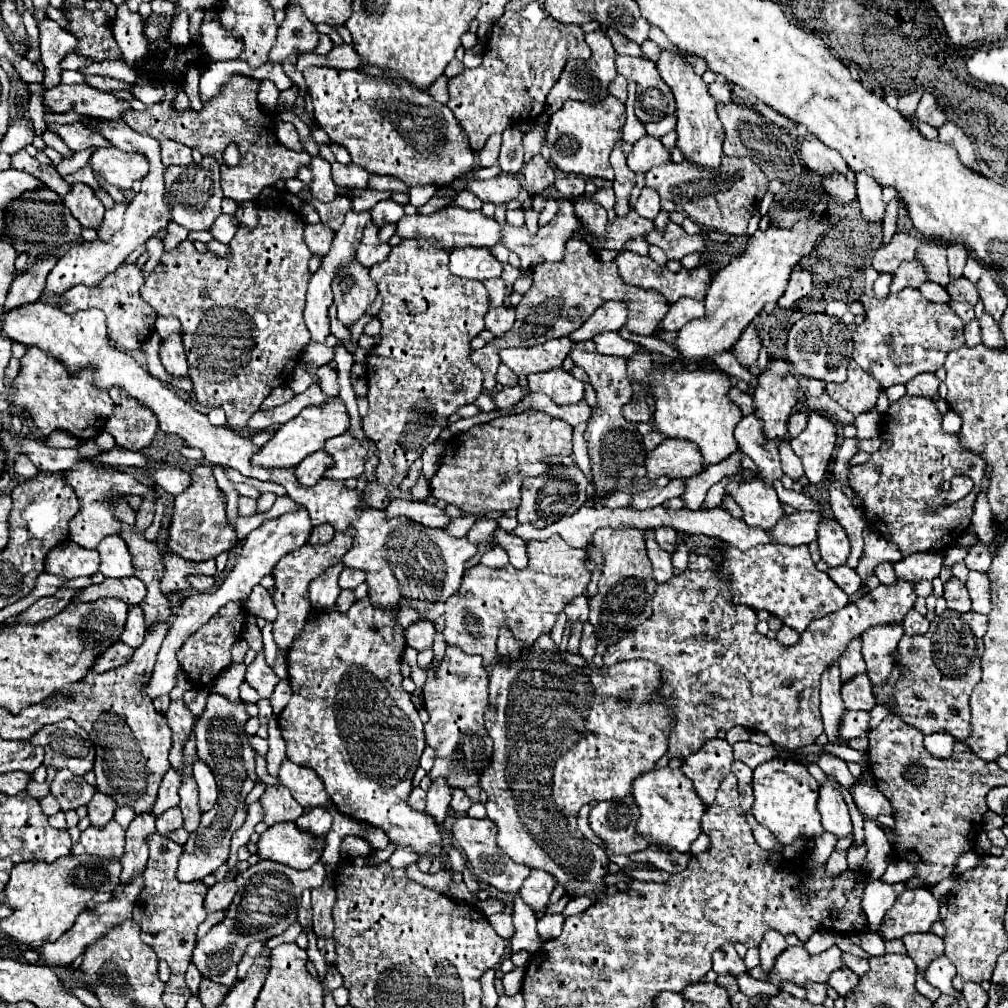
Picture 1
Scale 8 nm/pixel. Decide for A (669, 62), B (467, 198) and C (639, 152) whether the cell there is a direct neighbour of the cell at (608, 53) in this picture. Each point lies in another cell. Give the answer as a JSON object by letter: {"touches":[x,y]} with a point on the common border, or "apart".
{"A":"apart","B":"apart","C":"apart"}

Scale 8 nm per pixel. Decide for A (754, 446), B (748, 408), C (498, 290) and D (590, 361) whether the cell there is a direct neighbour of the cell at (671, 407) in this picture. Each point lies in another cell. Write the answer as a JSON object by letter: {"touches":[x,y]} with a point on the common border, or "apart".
{"A":{"touches":[733,433]},"B":{"touches":[734,401]},"C":"apart","D":{"touches":[626,374]}}

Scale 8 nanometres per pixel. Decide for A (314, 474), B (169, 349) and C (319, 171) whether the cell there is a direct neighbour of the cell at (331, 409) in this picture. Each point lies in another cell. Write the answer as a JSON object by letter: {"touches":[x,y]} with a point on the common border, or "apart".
{"A":{"touches":[308,455]},"B":"apart","C":"apart"}

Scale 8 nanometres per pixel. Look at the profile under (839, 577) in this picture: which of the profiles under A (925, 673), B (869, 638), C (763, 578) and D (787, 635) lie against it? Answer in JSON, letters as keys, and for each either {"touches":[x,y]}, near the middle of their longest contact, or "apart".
{"A":"apart","B":"apart","C":{"touches":[831,579]},"D":"apart"}

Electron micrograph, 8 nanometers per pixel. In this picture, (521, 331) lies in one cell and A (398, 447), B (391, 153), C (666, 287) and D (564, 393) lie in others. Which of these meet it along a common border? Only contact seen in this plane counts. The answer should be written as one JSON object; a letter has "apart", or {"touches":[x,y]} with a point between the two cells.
{"A":{"touches":[479,368]},"B":"apart","C":{"touches":[620,274]},"D":"apart"}

